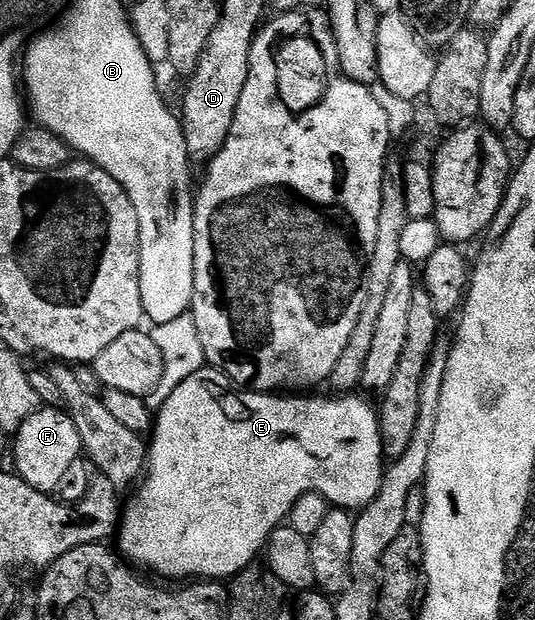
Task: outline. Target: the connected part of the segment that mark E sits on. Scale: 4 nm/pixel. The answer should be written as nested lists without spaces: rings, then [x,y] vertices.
[[[204,365],[200,371],[193,373],[193,377],[181,381],[181,385],[173,389],[173,397],[169,397],[169,401],[158,408],[153,434],[149,439],[145,474],[134,492],[136,495],[132,497],[131,504],[128,507],[126,504],[121,511],[121,522],[117,528],[118,554],[128,564],[148,572],[156,571],[157,574],[164,575],[167,578],[164,580],[167,581],[223,581],[238,575],[240,571],[248,570],[258,555],[260,558],[261,552],[267,546],[268,537],[290,516],[293,505],[297,505],[297,497],[312,491],[321,493],[321,497],[325,497],[328,504],[335,509],[367,507],[381,489],[385,470],[379,412],[374,406],[370,407],[359,393],[339,393],[331,397],[335,399],[326,399],[323,395],[315,394],[319,393],[264,393],[254,389],[240,389],[223,372],[210,365]]]

